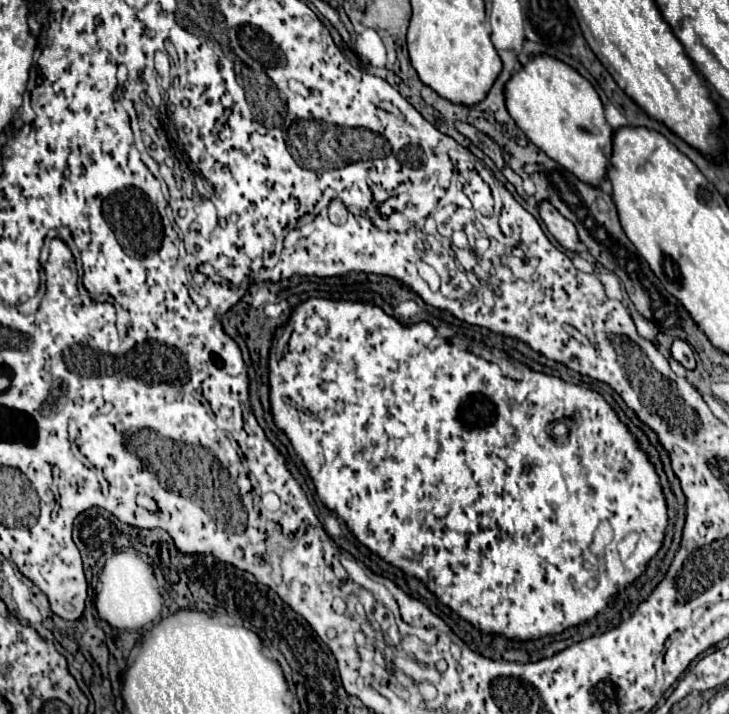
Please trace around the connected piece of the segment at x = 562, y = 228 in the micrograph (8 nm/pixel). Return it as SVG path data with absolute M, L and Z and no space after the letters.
M543 201L539 205L539 215L543 219L543 223L547 225L549 233L567 249L567 251L575 251L577 245L579 245L579 235L577 235L577 229L575 225L565 219L551 203Z

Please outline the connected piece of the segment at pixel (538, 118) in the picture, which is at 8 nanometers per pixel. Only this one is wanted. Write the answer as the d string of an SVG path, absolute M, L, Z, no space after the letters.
M549 55L533 57L505 85L505 101L507 111L529 141L583 183L601 187L607 179L615 131L605 119L599 93L585 77Z

